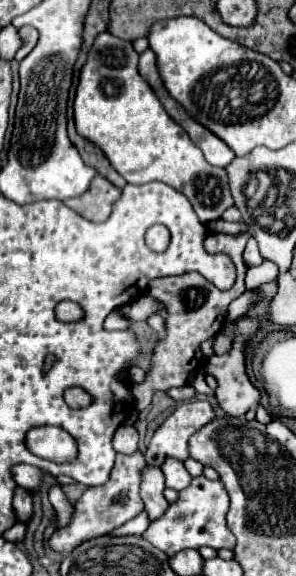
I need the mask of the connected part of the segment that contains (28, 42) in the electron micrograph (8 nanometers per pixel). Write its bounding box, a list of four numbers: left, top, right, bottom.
[16,26,38,62]

